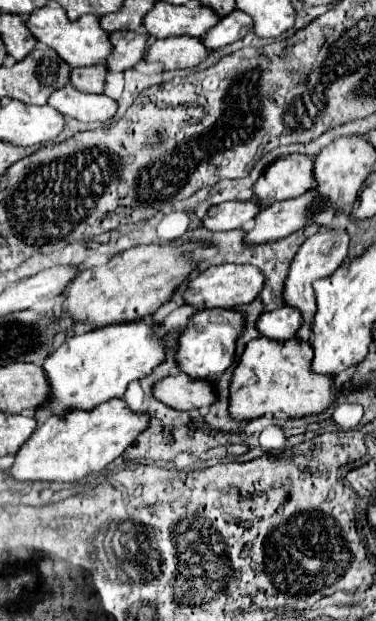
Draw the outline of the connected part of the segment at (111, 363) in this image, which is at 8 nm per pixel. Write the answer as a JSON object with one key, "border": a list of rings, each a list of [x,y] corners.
{"border":[[[152,319],[142,321],[128,321],[108,327],[98,327],[82,335],[74,335],[66,339],[56,351],[48,355],[44,361],[44,371],[50,381],[50,403],[46,407],[52,409],[54,415],[64,415],[66,409],[78,407],[78,409],[92,409],[112,397],[122,397],[126,393],[126,387],[130,381],[140,381],[146,375],[150,375],[158,365],[166,361],[166,341],[164,335],[158,335],[160,323],[154,323]]]}

